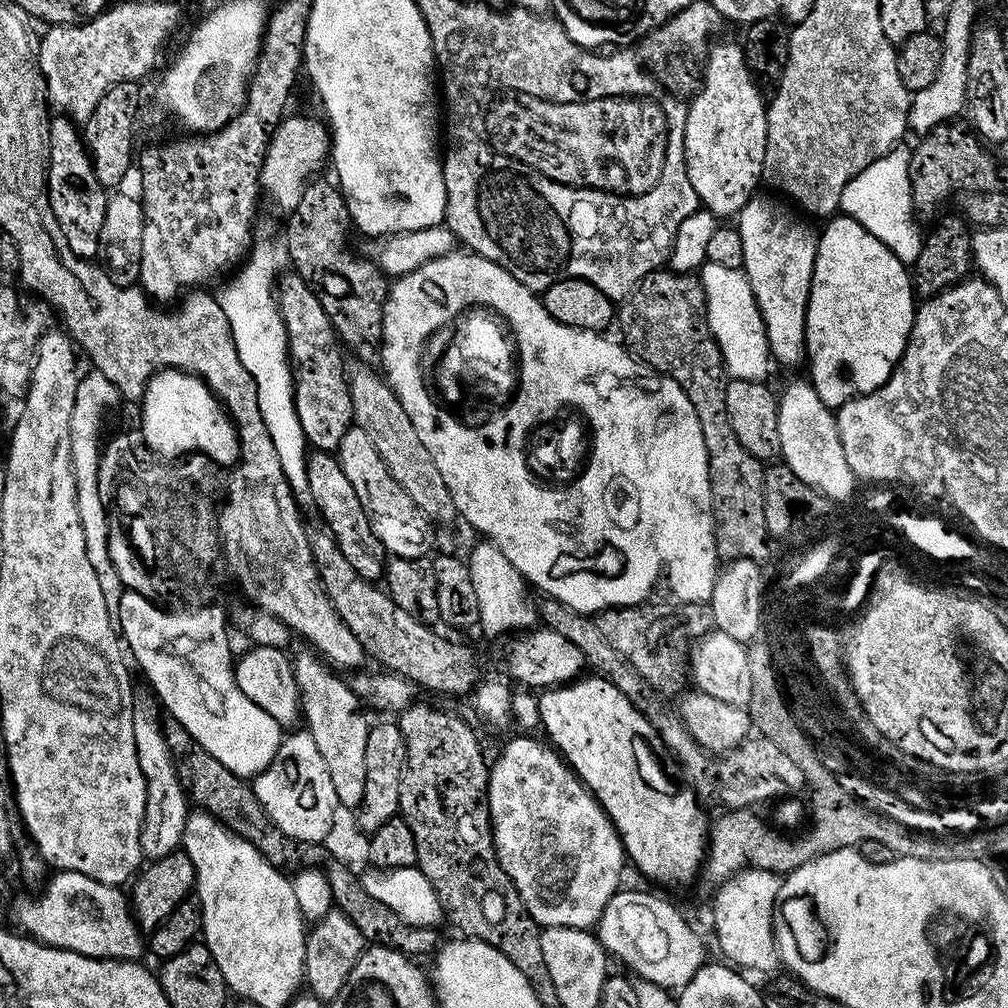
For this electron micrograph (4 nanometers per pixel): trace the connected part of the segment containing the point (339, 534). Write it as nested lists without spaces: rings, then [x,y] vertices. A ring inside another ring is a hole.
[[[311,453],[308,459],[308,493],[324,519],[321,520],[323,527],[338,542],[350,566],[358,570],[363,580],[375,581],[381,575],[386,553],[382,542],[378,542],[378,534],[370,530],[370,518],[366,518],[366,510],[362,502],[358,502],[358,494],[354,494],[354,486],[350,483],[350,478],[346,478],[346,470],[342,470],[339,459],[333,453]]]

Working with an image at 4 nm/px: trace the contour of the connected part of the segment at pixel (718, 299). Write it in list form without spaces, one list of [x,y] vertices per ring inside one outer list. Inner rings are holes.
[[[705,263],[698,275],[706,294],[708,325],[720,347],[727,375],[733,380],[763,381],[770,365],[766,326],[744,272]]]

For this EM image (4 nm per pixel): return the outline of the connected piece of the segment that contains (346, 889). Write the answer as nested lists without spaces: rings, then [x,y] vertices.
[[[165,719],[163,726],[164,737],[176,763],[180,785],[184,787],[184,795],[197,809],[208,812],[215,820],[221,820],[230,831],[253,844],[278,869],[296,870],[301,866],[324,866],[327,862],[326,873],[332,891],[333,905],[348,916],[350,922],[354,922],[354,926],[358,926],[358,930],[369,945],[389,948],[409,958],[428,955],[431,957],[437,951],[441,940],[435,927],[423,928],[402,922],[402,918],[398,918],[398,914],[394,914],[390,906],[378,902],[378,898],[373,898],[363,889],[359,875],[352,873],[341,862],[330,859],[323,843],[297,843],[291,840],[270,818],[270,814],[266,814],[262,802],[258,802],[255,787],[245,777],[226,770],[226,766],[222,766],[222,762],[218,762],[214,754],[204,749],[177,720]]]

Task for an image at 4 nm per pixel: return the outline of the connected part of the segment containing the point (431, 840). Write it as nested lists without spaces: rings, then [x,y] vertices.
[[[414,702],[399,713],[398,723],[408,746],[408,767],[404,770],[398,816],[406,822],[406,826],[410,826],[414,834],[414,846],[418,846],[416,867],[434,886],[447,919],[449,916],[453,926],[460,931],[457,933],[486,942],[494,946],[494,950],[506,954],[506,958],[510,958],[510,962],[514,962],[514,966],[526,974],[540,1001],[546,1006],[555,1005],[554,982],[550,982],[546,958],[542,958],[542,929],[534,922],[534,918],[530,918],[514,882],[498,862],[488,809],[490,764],[484,761],[484,752],[480,749],[480,740],[475,730],[466,721],[420,702]]]

